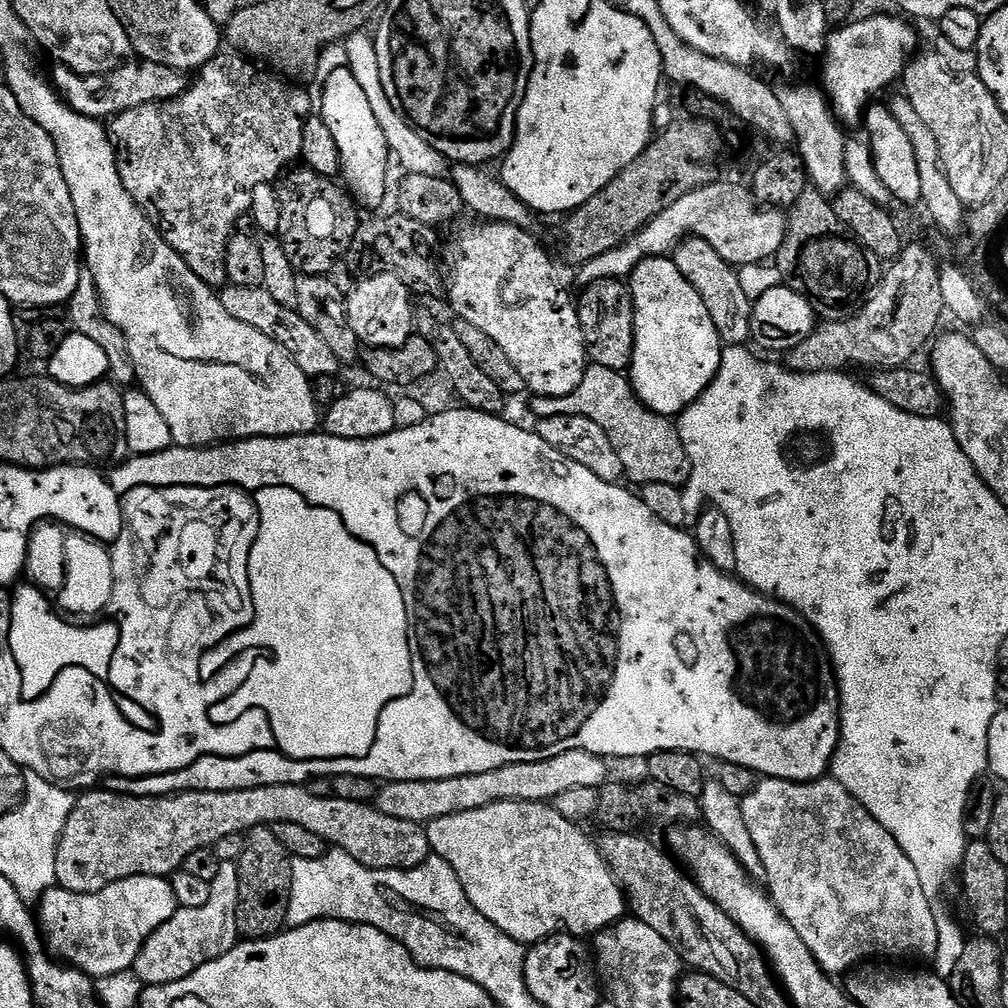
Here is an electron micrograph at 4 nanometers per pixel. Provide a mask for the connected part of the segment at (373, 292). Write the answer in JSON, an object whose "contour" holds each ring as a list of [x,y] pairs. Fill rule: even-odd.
{"contour":[[[365,276],[355,281],[352,293],[347,293],[346,307],[348,310],[348,325],[354,330],[357,340],[361,345],[370,348],[397,348],[414,335],[413,313],[414,301],[413,293],[396,276]]]}

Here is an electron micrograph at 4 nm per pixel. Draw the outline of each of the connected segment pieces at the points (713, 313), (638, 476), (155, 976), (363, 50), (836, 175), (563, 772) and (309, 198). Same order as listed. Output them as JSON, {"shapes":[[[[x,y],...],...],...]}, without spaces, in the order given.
{"shapes":[[[[689,238],[680,241],[676,247],[674,259],[678,270],[682,270],[682,278],[698,290],[698,298],[706,305],[710,319],[714,321],[714,330],[718,330],[721,341],[728,346],[744,346],[752,340],[751,312],[753,301],[742,290],[739,271],[733,265],[727,264],[705,240]]],[[[589,363],[582,382],[578,382],[578,390],[565,396],[533,395],[531,399],[532,412],[536,418],[585,416],[590,418],[590,422],[598,422],[598,426],[606,430],[610,446],[614,446],[618,458],[622,458],[625,477],[629,481],[632,479],[636,486],[666,482],[680,488],[692,477],[692,463],[686,454],[686,446],[682,446],[679,427],[669,417],[651,412],[636,397],[631,379],[624,372]]],[[[220,863],[218,875],[211,886],[211,897],[204,906],[179,907],[143,944],[132,971],[141,985],[156,987],[168,985],[188,977],[206,962],[216,961],[235,948],[240,935],[237,930],[238,902],[237,863]]],[[[359,31],[343,41],[342,49],[344,48],[344,56],[348,59],[345,60],[346,67],[354,74],[354,78],[358,78],[362,90],[366,90],[366,98],[370,98],[370,107],[374,110],[374,118],[378,118],[378,126],[382,126],[382,134],[386,134],[386,142],[391,155],[395,159],[396,156],[400,159],[400,164],[404,167],[403,171],[405,173],[445,175],[446,161],[444,156],[438,154],[438,150],[434,150],[434,146],[425,142],[420,137],[420,133],[408,123],[400,109],[394,107],[390,98],[386,98],[386,90],[382,90],[382,70],[378,70],[376,41],[371,35],[364,35],[363,31]]],[[[784,84],[775,89],[778,102],[786,109],[786,118],[790,118],[790,126],[794,130],[795,147],[801,156],[803,168],[807,173],[811,187],[822,195],[835,197],[848,184],[846,170],[846,139],[840,131],[826,96],[819,87],[808,89],[804,84]]],[[[570,750],[566,754],[558,754],[554,758],[546,758],[542,762],[518,762],[498,766],[498,770],[486,770],[486,774],[466,774],[458,778],[445,780],[394,780],[383,785],[384,788],[374,799],[374,807],[382,814],[390,814],[390,818],[403,818],[406,822],[428,825],[431,820],[446,818],[450,814],[466,814],[466,810],[482,810],[482,806],[490,806],[503,800],[525,800],[526,802],[551,802],[558,794],[566,790],[574,790],[574,786],[590,786],[600,788],[609,779],[605,757],[595,756],[589,752]]],[[[307,166],[301,169],[301,172],[289,171],[279,185],[278,237],[290,266],[299,275],[328,276],[331,268],[339,265],[350,250],[362,216],[356,201],[335,179],[313,172]]]]}

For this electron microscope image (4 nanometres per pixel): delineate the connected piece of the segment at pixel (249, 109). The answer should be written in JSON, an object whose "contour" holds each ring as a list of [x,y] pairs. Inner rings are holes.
{"contour":[[[231,50],[217,52],[213,60],[199,69],[198,76],[201,76],[201,80],[197,84],[195,81],[181,96],[175,96],[169,100],[158,100],[154,104],[138,106],[134,110],[126,110],[122,114],[118,114],[111,121],[110,135],[117,145],[122,146],[118,152],[120,177],[122,178],[122,186],[126,186],[130,198],[134,198],[137,206],[151,218],[152,223],[160,229],[160,233],[164,236],[164,241],[184,259],[186,266],[190,266],[190,270],[194,270],[194,274],[198,274],[198,278],[202,278],[202,282],[206,282],[213,290],[219,290],[228,284],[228,275],[226,274],[228,240],[236,231],[236,223],[249,215],[254,190],[258,190],[258,186],[263,184],[279,181],[285,169],[292,166],[287,166],[287,164],[301,159],[302,130],[306,126],[309,116],[313,115],[314,100],[313,97],[311,100],[304,93],[307,91],[303,87],[257,66],[253,61],[241,56],[239,52]]]}

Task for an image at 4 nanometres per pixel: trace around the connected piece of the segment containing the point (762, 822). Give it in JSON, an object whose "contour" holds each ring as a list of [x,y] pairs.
{"contour":[[[831,776],[821,777],[818,780],[798,783],[793,780],[761,779],[750,795],[741,799],[743,818],[750,834],[753,835],[754,846],[758,849],[758,858],[762,860],[764,870],[763,879],[767,895],[771,896],[776,908],[790,922],[798,933],[798,938],[806,943],[810,954],[822,966],[822,970],[829,974],[847,973],[849,970],[871,961],[873,958],[888,958],[884,956],[928,956],[935,957],[938,950],[938,926],[936,925],[936,908],[933,901],[926,898],[926,890],[922,890],[922,882],[918,878],[918,870],[914,870],[914,862],[906,858],[902,846],[894,842],[894,834],[868,812],[866,806],[859,804],[846,786],[842,786]]]}

